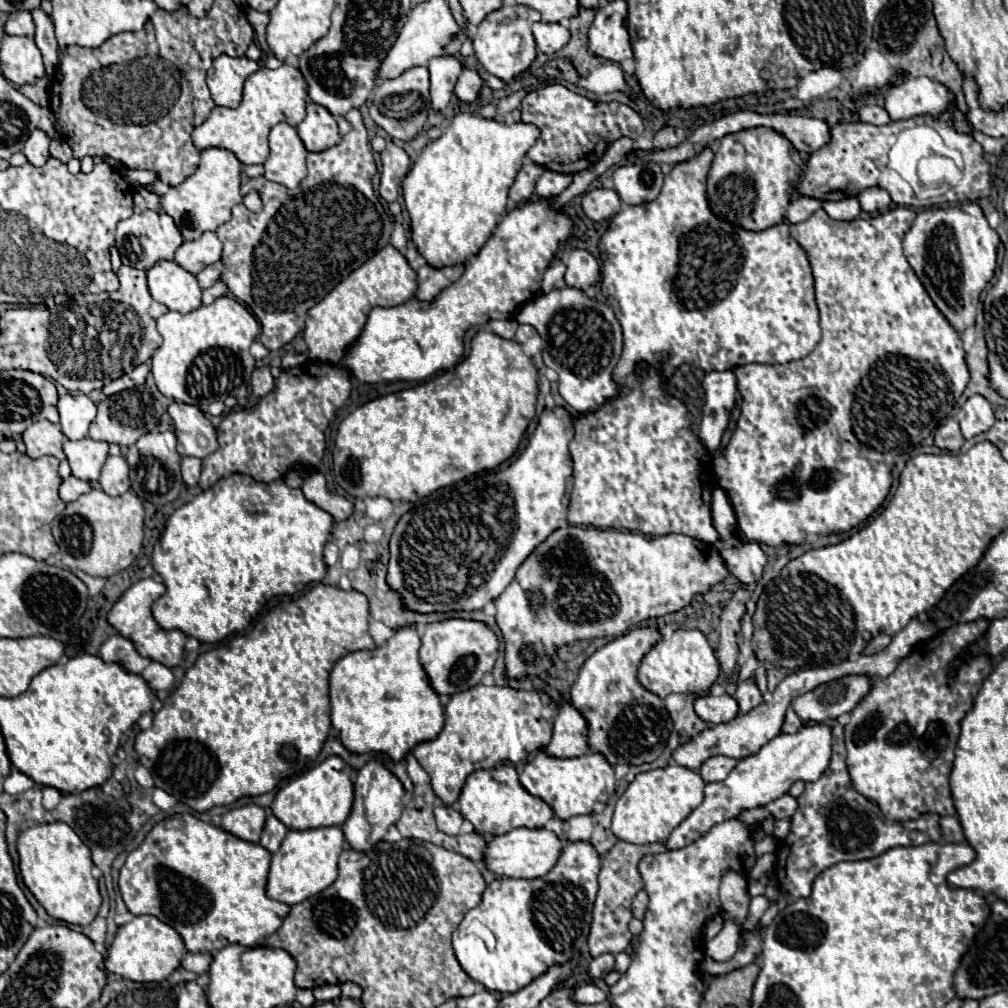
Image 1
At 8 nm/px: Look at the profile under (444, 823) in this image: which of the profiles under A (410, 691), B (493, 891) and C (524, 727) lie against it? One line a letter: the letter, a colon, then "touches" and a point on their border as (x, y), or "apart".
A: apart
B: apart
C: touches (446, 805)

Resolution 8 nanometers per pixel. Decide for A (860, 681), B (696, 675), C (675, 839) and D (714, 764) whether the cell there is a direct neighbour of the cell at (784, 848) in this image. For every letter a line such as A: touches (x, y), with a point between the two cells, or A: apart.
A: touches (827, 719)
B: apart
C: touches (830, 756)
D: apart

